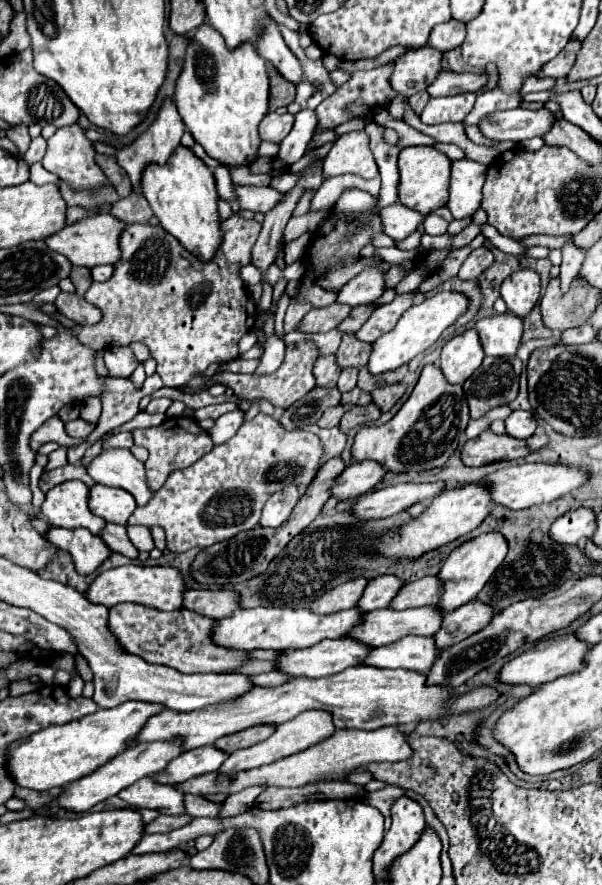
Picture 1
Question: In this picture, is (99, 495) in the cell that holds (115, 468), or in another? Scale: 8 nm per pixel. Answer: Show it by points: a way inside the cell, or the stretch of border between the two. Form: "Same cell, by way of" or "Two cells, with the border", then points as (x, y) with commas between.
Two cells, with the border (97, 483), (103, 484), (104, 486), (123, 488), (125, 491), (129, 492), (129, 495), (133, 496), (133, 499), (136, 499), (137, 507)

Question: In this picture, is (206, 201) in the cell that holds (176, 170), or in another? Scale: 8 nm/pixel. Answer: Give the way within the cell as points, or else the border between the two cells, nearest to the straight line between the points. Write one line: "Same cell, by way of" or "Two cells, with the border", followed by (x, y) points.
Same cell, by way of (192, 184)

